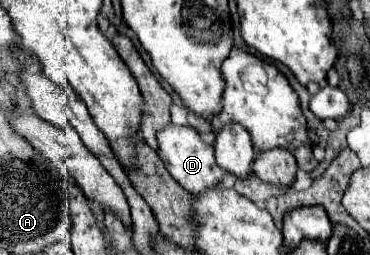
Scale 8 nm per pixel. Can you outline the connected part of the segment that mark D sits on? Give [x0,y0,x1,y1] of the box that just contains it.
[158,125,226,193]

